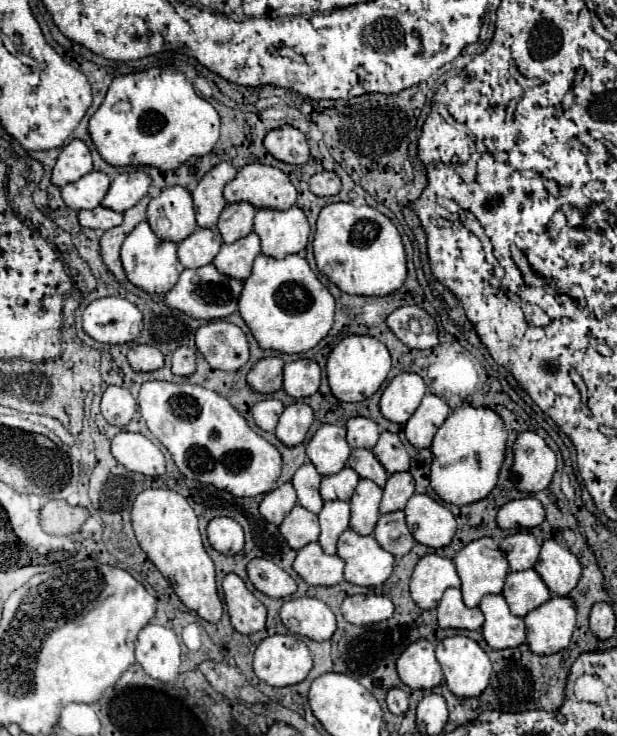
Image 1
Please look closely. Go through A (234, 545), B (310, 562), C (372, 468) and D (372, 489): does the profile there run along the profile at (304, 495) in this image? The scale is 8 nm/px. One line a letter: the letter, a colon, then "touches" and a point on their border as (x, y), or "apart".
A: apart
B: apart
C: apart
D: apart

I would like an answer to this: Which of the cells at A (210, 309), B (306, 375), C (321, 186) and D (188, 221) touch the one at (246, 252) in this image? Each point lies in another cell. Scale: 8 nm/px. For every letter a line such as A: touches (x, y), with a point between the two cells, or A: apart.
A: touches (225, 273)
B: apart
C: apart
D: apart

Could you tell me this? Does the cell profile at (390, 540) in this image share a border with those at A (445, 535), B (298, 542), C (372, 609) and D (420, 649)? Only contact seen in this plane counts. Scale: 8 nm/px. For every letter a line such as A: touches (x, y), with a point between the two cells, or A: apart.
A: touches (408, 527)
B: apart
C: apart
D: apart

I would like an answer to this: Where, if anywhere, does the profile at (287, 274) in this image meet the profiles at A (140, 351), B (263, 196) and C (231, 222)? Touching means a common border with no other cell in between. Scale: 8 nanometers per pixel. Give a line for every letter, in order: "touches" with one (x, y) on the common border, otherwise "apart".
A: apart
B: apart
C: apart

